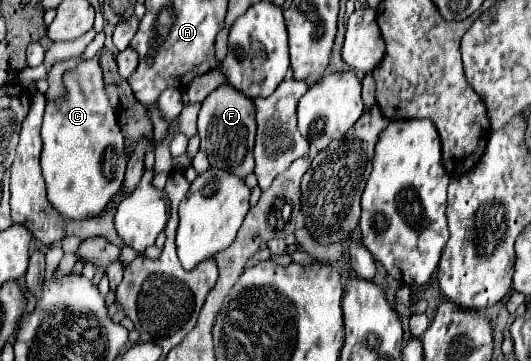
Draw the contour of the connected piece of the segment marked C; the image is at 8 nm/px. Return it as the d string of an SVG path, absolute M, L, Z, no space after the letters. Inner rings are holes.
M100 55L80 61L62 75L66 93L46 101L42 121L42 175L48 189L48 201L66 219L96 217L122 187L126 157L124 135L118 117L108 101Z

